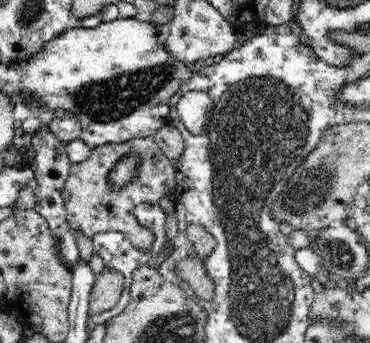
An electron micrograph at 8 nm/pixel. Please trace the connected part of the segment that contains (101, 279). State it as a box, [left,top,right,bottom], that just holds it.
[89,268,125,316]

